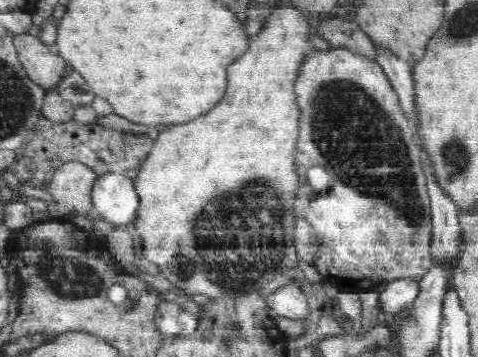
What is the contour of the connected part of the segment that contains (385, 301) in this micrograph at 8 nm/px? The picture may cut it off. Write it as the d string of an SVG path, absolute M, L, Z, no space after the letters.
M396 279L378 292L378 307L380 310L393 314L403 314L416 301L419 293L419 283L410 279Z

